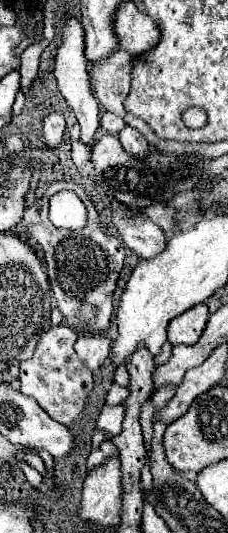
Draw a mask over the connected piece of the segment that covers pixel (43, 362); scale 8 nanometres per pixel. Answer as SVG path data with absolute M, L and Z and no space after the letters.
M57 325L45 331L37 343L37 351L31 359L23 361L19 383L21 393L33 397L49 417L59 423L73 423L83 411L85 399L93 389L93 373L87 365L77 357L73 345L77 341L77 333L69 325Z

